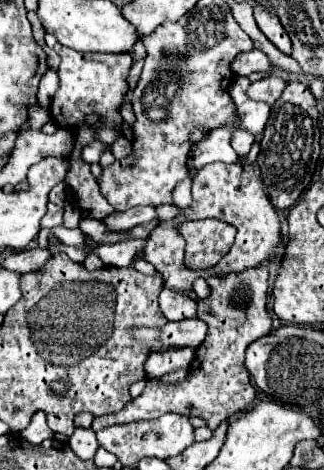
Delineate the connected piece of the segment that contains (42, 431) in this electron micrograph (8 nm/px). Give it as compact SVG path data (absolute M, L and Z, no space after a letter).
M38 411L32 415L32 421L30 425L20 433L22 439L26 439L28 443L42 443L44 439L52 439L54 437L54 431L50 431L48 423L46 423L46 413L44 411Z

